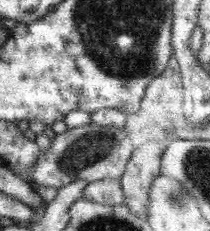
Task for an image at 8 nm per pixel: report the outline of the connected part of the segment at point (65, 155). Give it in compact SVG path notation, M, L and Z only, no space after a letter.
M89 122L83 127L67 128L65 133L55 135L51 141L51 149L41 152L33 169L29 169L26 181L31 185L61 188L75 180L91 183L103 179L119 179L124 177L127 163L134 155L135 149L131 135L124 127L105 127Z

